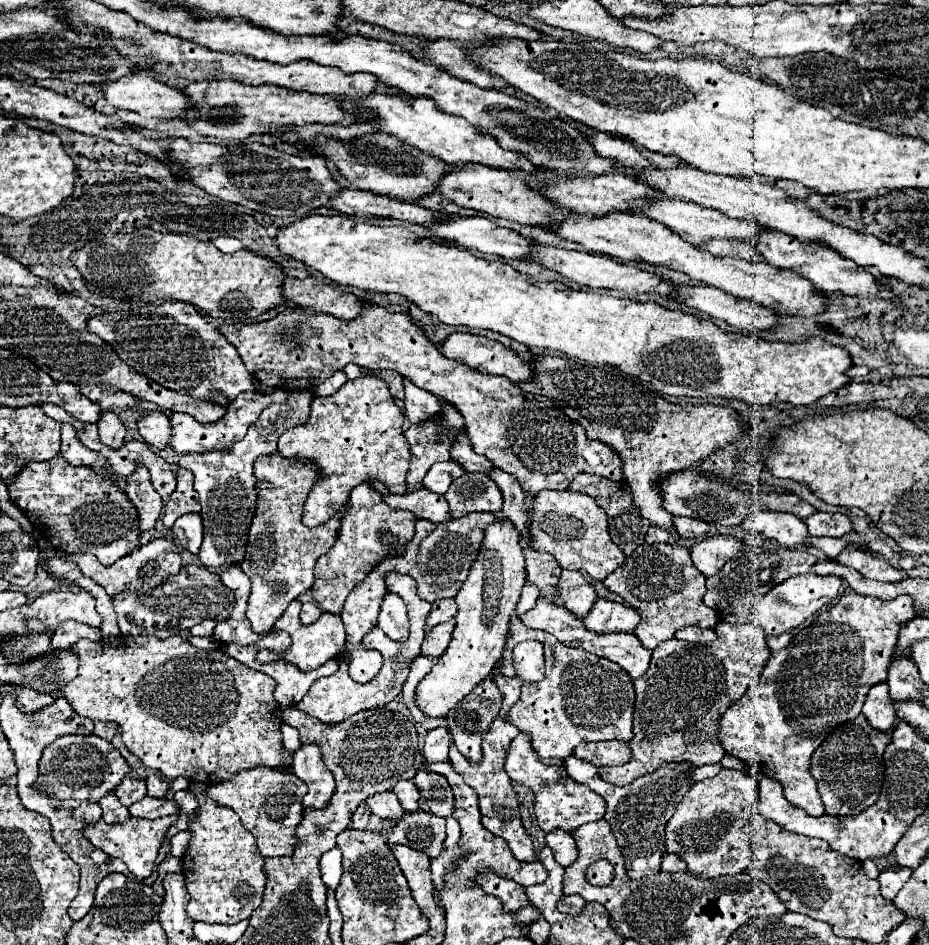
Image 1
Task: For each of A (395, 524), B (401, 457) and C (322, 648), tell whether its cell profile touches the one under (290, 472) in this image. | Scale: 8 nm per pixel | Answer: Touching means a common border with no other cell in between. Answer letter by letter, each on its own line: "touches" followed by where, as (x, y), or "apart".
A: touches (331, 546)
B: touches (310, 489)
C: touches (283, 612)

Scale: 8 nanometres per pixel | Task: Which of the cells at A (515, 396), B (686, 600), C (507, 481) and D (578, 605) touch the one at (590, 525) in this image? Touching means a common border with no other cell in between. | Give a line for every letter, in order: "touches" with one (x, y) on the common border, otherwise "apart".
A: touches (550, 489)
B: touches (614, 569)
C: touches (528, 525)
D: touches (577, 570)

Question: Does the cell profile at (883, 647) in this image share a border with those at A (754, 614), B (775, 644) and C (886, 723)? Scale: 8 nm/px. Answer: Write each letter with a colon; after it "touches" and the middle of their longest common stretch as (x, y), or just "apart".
A: touches (822, 609)
B: touches (785, 646)
C: touches (868, 691)

